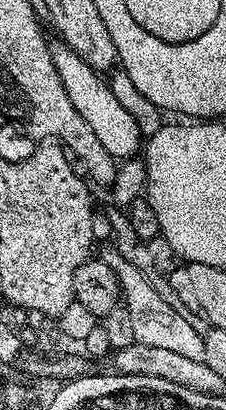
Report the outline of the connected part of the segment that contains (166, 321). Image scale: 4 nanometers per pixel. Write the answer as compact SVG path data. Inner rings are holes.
M103 242L97 248L98 259L105 262L117 274L119 279L119 291L122 303L127 308L130 321L133 322L133 334L136 341L145 346L161 346L165 350L174 350L177 354L182 354L185 358L203 360L205 358L205 342L203 334L193 330L189 326L184 313L179 308L169 306L165 302L146 276L137 267L133 266L124 255L118 253L118 248L113 242Z

